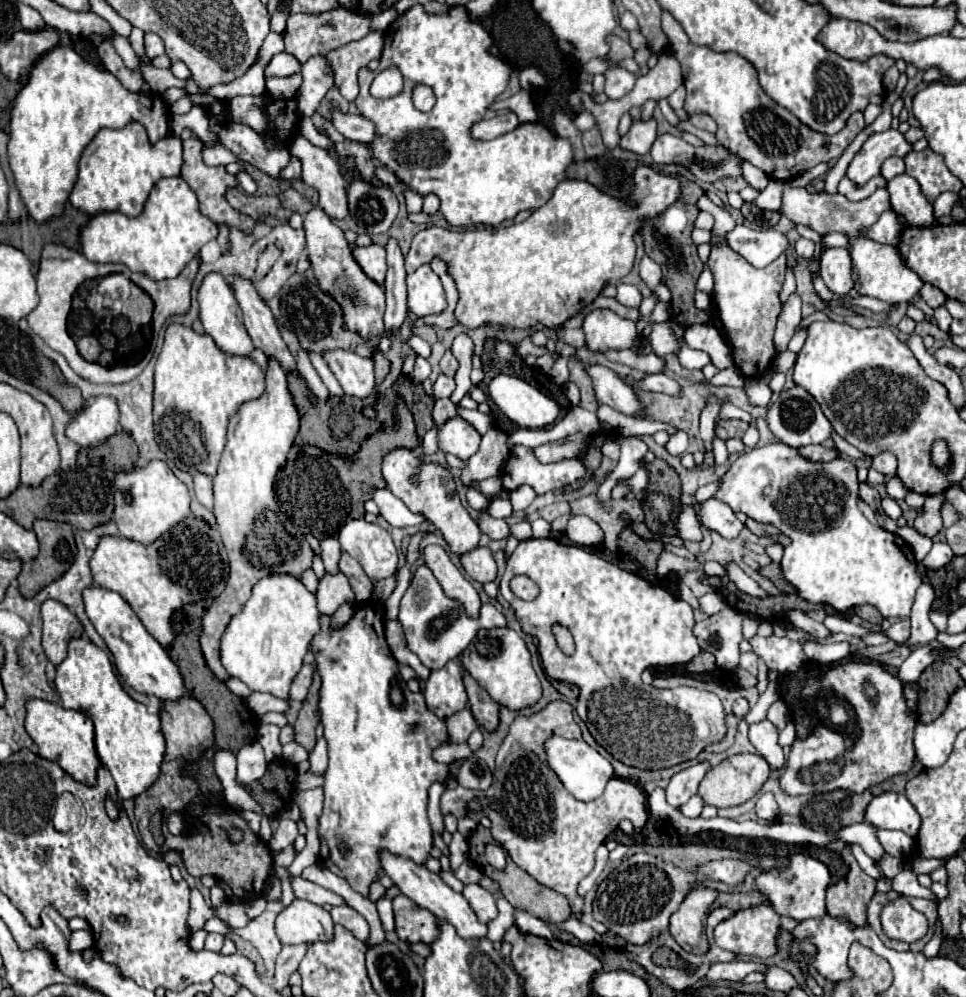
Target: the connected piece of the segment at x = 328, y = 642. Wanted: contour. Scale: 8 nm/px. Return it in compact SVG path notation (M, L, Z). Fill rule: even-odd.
M372 604L372 608L370 606L358 608L356 614L352 616L352 620L346 624L346 628L336 630L336 632L330 628L330 618L322 616L320 618L322 632L316 634L314 642L312 642L312 650L316 652L318 672L320 672L320 678L322 678L322 688L320 688L320 718L322 718L322 724L324 724L324 738L328 742L328 756L330 756L328 770L324 774L324 796L326 796L324 798L324 812L318 818L318 836L320 836L320 858L318 860L326 868L330 868L330 864L332 864L336 868L336 872L344 880L348 880L348 884L352 886L352 890L356 890L364 898L368 898L368 894L370 894L370 884L380 878L380 870L382 870L382 866L380 866L380 852L382 850L390 850L390 854L410 858L416 864L426 864L426 860L430 858L430 850L432 850L432 828L430 828L430 822L428 822L428 816L426 816L428 786L434 784L434 782L446 780L448 774L450 774L450 766L448 764L438 764L432 758L432 750L438 748L438 746L442 746L442 744L446 744L448 738L450 738L448 730L446 730L446 722L426 708L426 702L424 702L422 694L414 694L414 692L410 692L406 688L406 682L400 678L400 674L396 670L396 660L394 660L394 656L392 656L392 652L390 652L390 648L386 644L386 638L384 638L382 616L384 616L382 606ZM344 848L350 848L348 856L342 854Z

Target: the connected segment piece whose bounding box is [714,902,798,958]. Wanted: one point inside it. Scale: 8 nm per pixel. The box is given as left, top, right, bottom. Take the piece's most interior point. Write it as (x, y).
(752, 932)

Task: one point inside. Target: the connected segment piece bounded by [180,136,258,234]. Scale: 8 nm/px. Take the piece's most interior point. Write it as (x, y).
(210, 184)

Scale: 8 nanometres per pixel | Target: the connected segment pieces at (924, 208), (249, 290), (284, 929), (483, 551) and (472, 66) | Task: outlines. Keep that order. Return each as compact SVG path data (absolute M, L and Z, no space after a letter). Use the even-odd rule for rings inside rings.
M898 174L888 182L888 192L890 192L890 202L894 212L906 216L906 224L910 226L932 226L934 214L932 214L932 204L926 202L920 184L908 176L908 174Z
M242 278L232 280L234 296L244 312L244 326L258 350L266 354L266 358L276 360L284 372L290 372L298 376L294 356L290 354L288 346L284 344L280 330L274 322L274 316L270 314L270 308L262 298L258 298L258 292L250 282L242 282Z
M296 898L276 918L276 934L282 944L314 944L330 942L334 936L334 922L328 910L302 902Z
M478 546L470 554L464 554L460 558L460 562L472 580L476 580L480 584L496 580L496 562L494 562L494 556L488 548Z
M420 4L412 6L408 12L396 18L396 22L388 28L384 50L380 56L380 66L372 72L368 68L360 68L358 84L360 94L354 100L360 114L376 126L376 136L370 142L374 158L378 158L396 178L418 194L436 194L440 198L442 216L450 226L470 226L470 224L486 224L498 226L504 220L512 220L522 210L536 210L546 204L554 192L554 188L566 178L566 168L574 162L574 148L568 138L555 135L549 128L532 122L519 124L510 134L504 134L496 140L484 142L474 140L470 128L477 119L483 119L489 106L494 102L510 80L510 66L502 59L488 52L492 45L490 34L483 25L470 20L464 6L454 6L450 12L442 16L426 14ZM388 66L398 66L404 76L404 90L388 100L374 98L368 90L378 72ZM418 84L426 84L434 90L436 104L432 112L420 112L412 104L412 90Z

